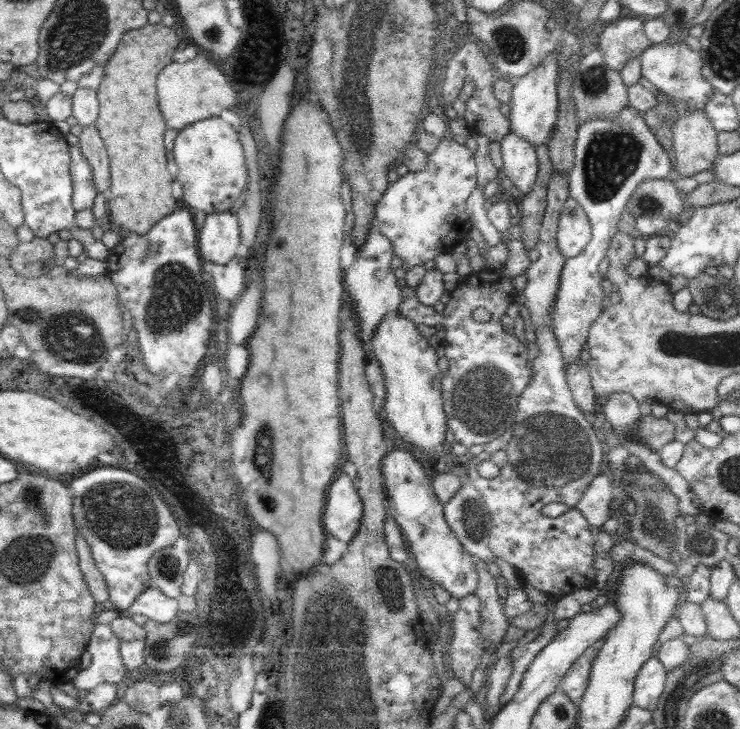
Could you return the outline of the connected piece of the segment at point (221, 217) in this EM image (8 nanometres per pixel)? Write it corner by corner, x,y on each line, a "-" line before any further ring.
234,210
207,215
197,235
199,253
207,262
227,264
237,256
236,248
241,241
241,232

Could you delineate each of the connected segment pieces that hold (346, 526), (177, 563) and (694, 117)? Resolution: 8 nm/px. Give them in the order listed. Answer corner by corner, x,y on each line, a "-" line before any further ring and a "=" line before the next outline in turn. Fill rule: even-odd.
343,471
339,472
326,492
322,515
325,531
348,544
360,528
362,515
362,501
355,481
=
174,546
157,550
147,562
150,587
160,589
170,598
178,598
182,594
183,576
191,560
191,553
182,552
=
704,110
686,112
685,116
676,118
672,132
673,175
693,177
713,165
719,154
718,130
708,122

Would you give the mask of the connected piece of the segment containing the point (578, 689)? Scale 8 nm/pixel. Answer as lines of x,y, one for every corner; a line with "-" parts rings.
600,639
588,647
584,653
570,665
570,670
559,682
560,690
577,705
581,702
582,694
586,692
592,661
597,658
598,651
600,651
602,644
604,644
604,639

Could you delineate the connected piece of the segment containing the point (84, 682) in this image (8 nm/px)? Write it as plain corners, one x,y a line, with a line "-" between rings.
98,623
86,644
86,650
92,656
88,668
80,669
73,685
79,689
91,691
102,683
118,684
128,672
120,655
120,641
111,626

